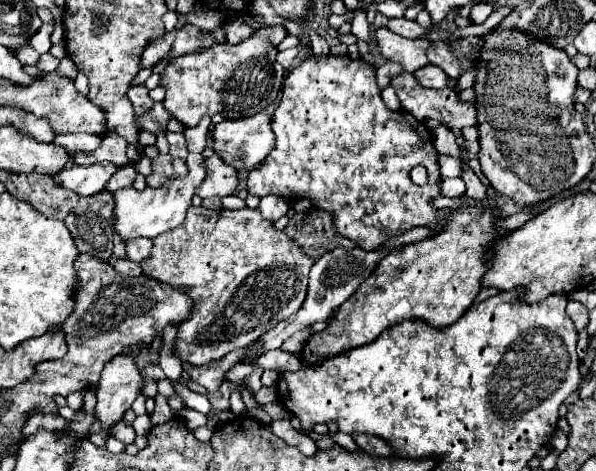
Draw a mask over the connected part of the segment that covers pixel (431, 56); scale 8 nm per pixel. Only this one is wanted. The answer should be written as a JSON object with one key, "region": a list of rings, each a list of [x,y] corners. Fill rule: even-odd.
{"region":[[[443,41],[432,42],[427,50],[427,57],[432,65],[440,67],[450,79],[458,79],[462,71],[461,60]]]}

